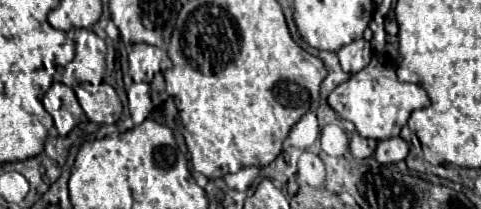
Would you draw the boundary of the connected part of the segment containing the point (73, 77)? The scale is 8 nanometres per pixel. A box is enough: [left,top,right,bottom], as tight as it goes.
[53,30,105,87]

